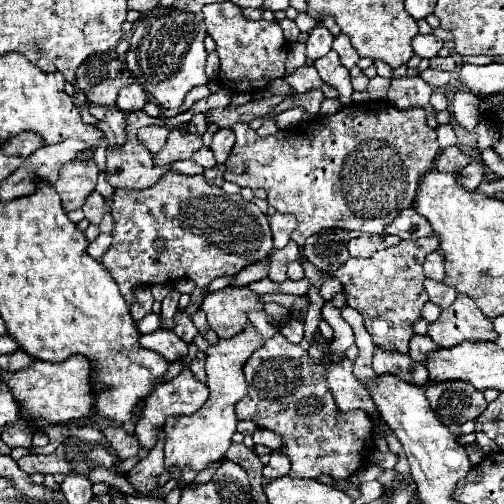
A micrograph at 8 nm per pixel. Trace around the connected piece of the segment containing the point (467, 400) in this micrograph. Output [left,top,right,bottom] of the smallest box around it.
[427,382,487,424]

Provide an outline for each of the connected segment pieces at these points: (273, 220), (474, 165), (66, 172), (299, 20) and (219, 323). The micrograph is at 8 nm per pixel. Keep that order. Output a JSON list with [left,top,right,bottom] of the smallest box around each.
[[269,214,295,248],[459,160,485,188],[55,158,99,212],[295,13,321,33],[201,286,263,338]]

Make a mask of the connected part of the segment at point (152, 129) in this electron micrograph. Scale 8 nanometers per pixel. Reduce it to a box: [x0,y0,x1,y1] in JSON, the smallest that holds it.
[137,126,169,154]

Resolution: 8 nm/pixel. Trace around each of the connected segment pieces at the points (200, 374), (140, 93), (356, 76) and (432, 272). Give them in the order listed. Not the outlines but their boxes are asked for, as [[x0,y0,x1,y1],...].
[[189,354,207,382],[117,84,147,114],[351,68,369,90],[423,252,445,280]]

